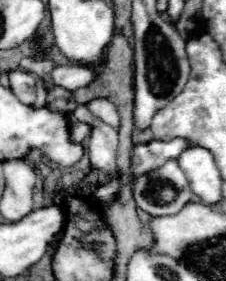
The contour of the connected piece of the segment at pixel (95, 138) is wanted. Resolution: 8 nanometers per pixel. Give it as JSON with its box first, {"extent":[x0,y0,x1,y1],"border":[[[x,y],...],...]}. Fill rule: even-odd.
{"extent":[74,105,118,173],"border":[[[84,105],[74,109],[74,117],[92,127],[86,149],[90,155],[90,163],[94,169],[104,173],[112,173],[116,169],[116,147],[118,147],[118,131],[106,123],[102,123],[96,115],[92,115]]]}

